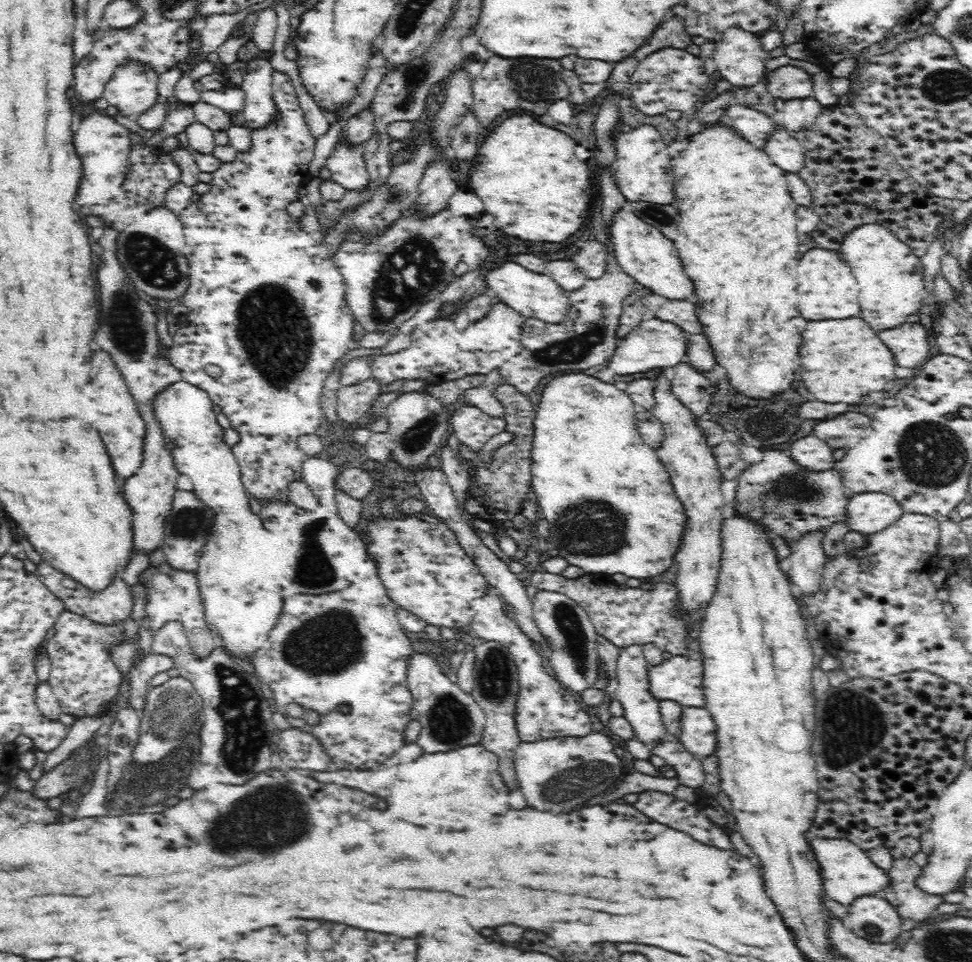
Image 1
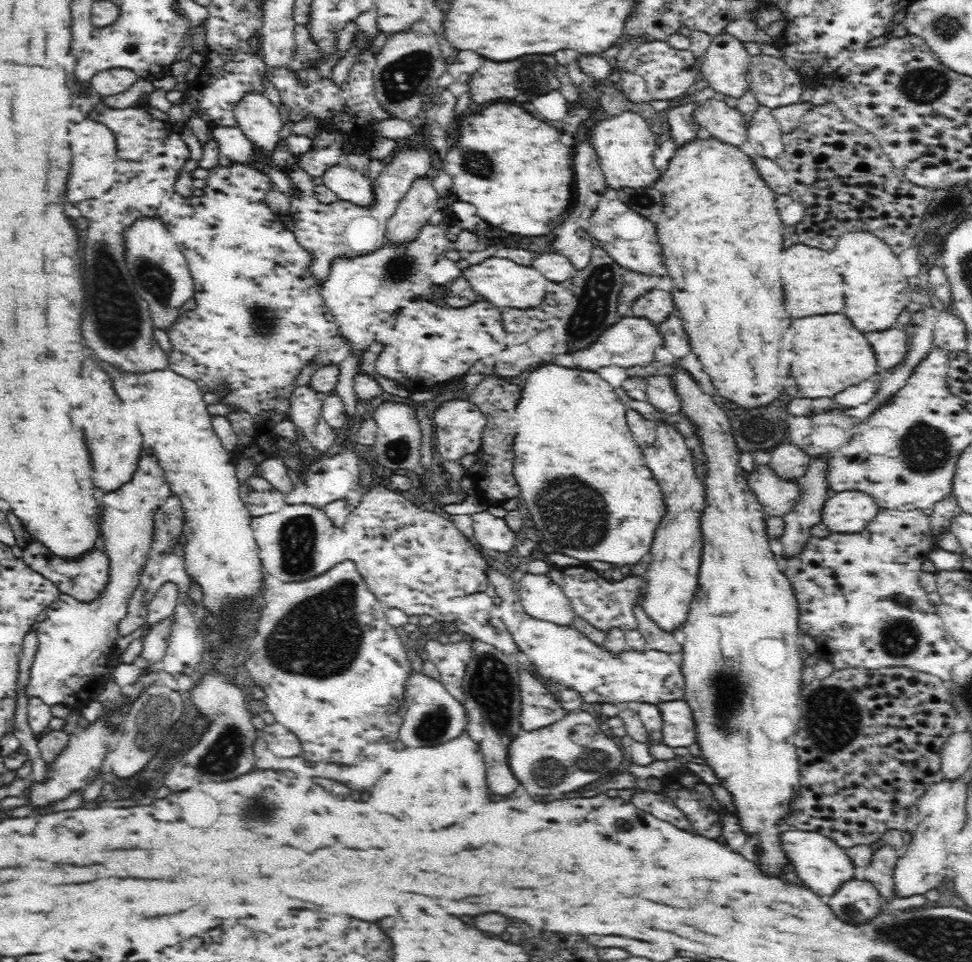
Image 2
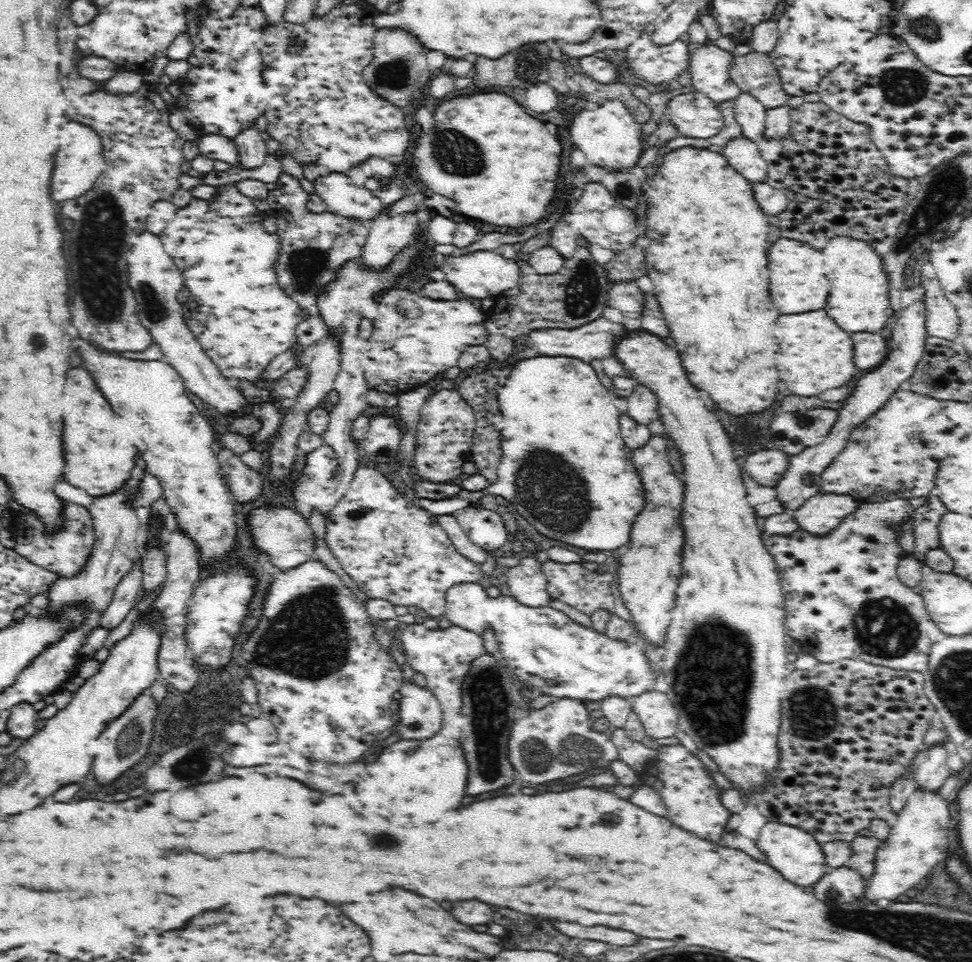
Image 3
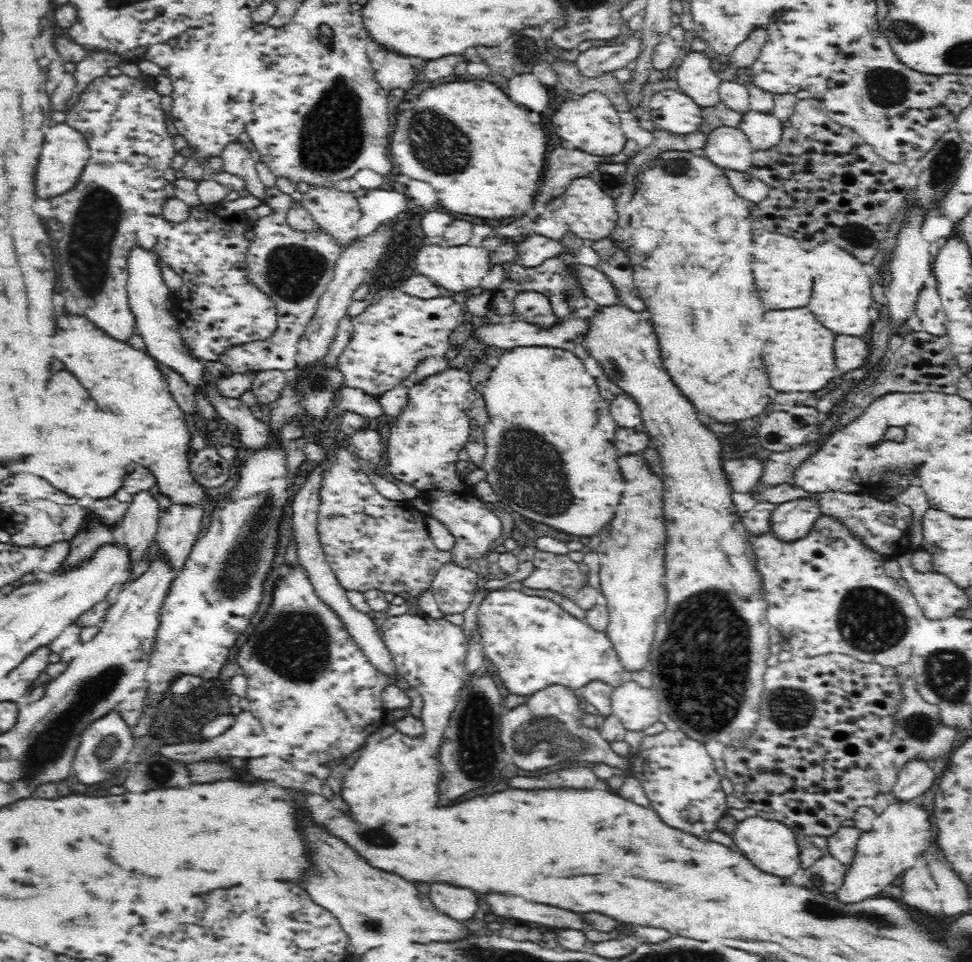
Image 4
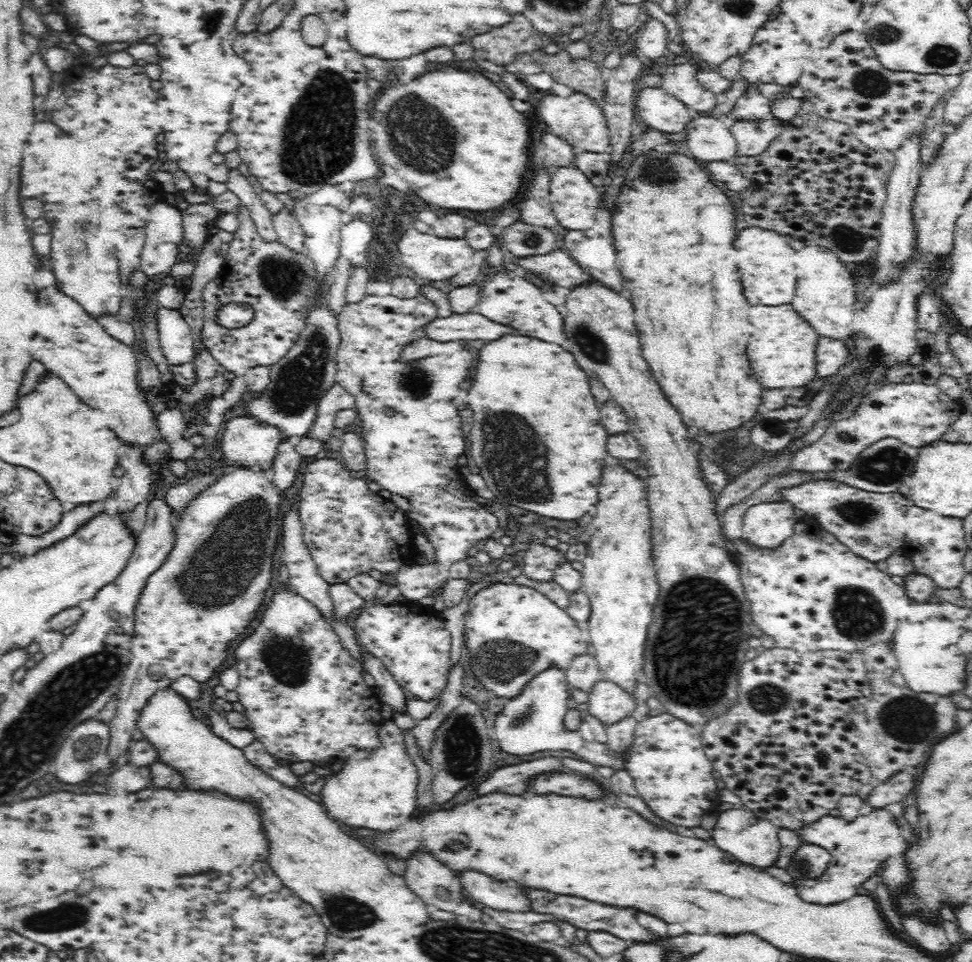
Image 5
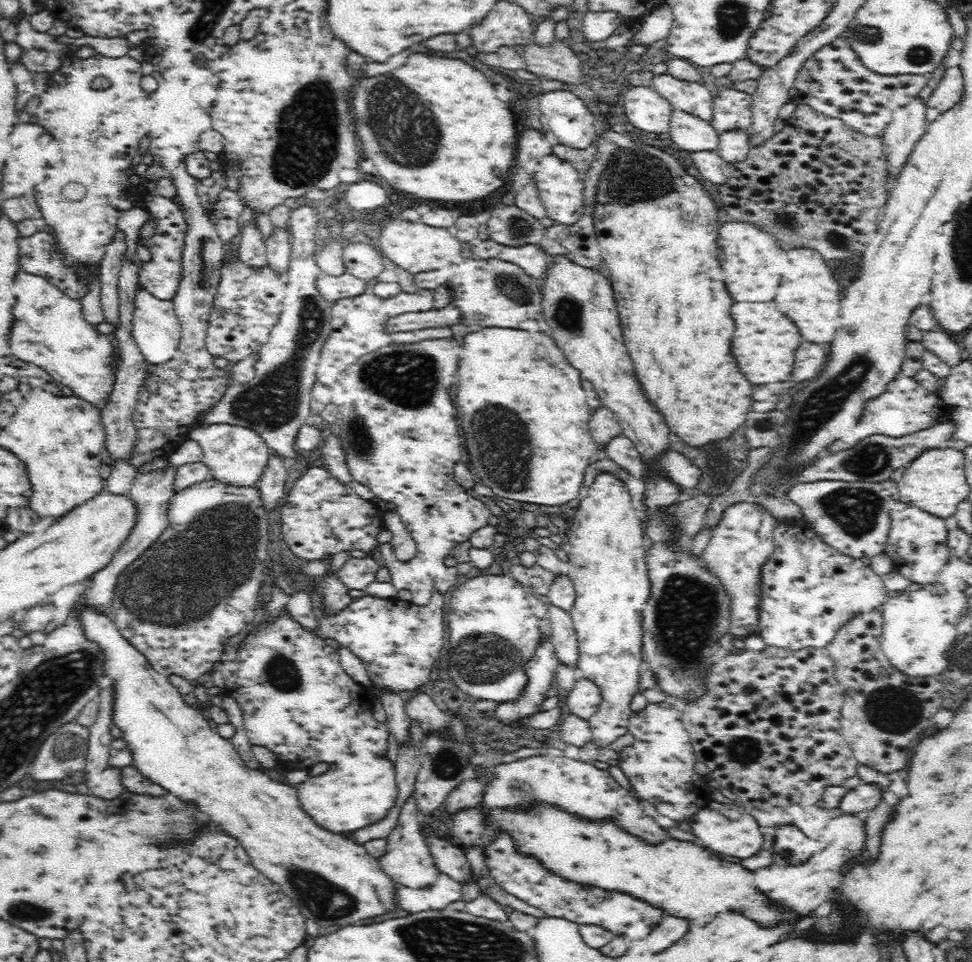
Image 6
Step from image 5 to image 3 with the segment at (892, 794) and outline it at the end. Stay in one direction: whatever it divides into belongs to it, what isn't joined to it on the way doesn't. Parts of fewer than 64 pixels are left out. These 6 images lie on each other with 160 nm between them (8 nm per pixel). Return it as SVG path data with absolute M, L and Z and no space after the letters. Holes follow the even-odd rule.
M942 744L925 748L920 753L911 774L919 790L937 792L952 773L952 769L947 765L947 758L948 751Z

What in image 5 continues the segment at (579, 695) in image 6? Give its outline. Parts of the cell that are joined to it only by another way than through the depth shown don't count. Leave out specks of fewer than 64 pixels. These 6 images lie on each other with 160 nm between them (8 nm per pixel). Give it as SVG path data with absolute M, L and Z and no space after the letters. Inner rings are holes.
M604 679L595 682L587 692L586 712L605 725L632 715L636 701L618 685Z

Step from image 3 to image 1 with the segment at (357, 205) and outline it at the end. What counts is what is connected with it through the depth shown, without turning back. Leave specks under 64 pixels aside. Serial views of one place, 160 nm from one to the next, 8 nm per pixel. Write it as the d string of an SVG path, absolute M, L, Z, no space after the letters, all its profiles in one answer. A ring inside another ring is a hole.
M338 142L326 160L326 170L330 172L329 180L350 193L366 192L370 184L369 174L361 157L364 155L364 145L356 144L346 149Z

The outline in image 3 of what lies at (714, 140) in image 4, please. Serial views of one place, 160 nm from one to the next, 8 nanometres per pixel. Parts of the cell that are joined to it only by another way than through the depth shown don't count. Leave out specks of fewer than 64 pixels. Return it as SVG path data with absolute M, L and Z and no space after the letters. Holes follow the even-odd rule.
M735 136L726 142L720 151L724 160L746 180L764 182L767 171L766 161L760 156L754 140L746 136Z

